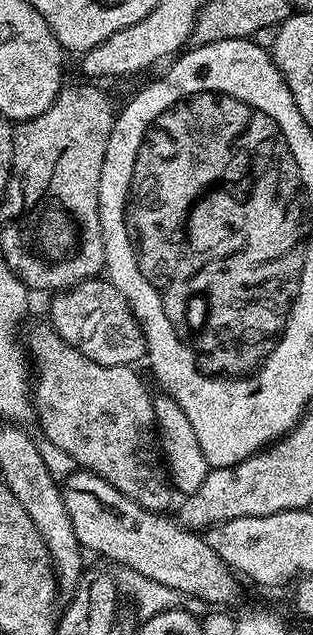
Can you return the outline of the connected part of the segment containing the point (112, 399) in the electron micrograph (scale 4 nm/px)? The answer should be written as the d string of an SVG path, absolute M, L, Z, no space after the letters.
M49 325L32 328L24 343L32 364L32 398L36 423L42 426L46 434L45 442L64 449L64 453L71 455L81 470L90 471L108 481L108 485L120 489L120 493L136 501L136 505L149 511L169 512L172 486L156 438L152 392L134 372L135 368L96 365L96 361L88 361L84 353L68 345L68 341L61 339Z

